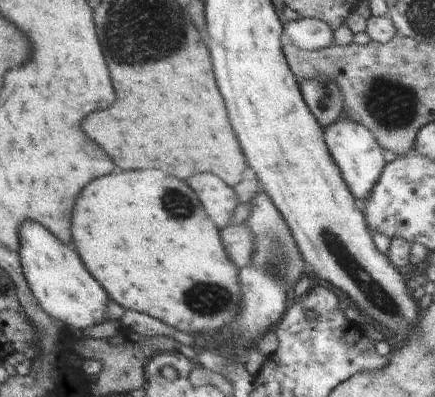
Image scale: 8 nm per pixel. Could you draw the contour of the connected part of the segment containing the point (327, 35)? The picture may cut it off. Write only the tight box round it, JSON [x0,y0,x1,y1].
[283,18,334,50]

